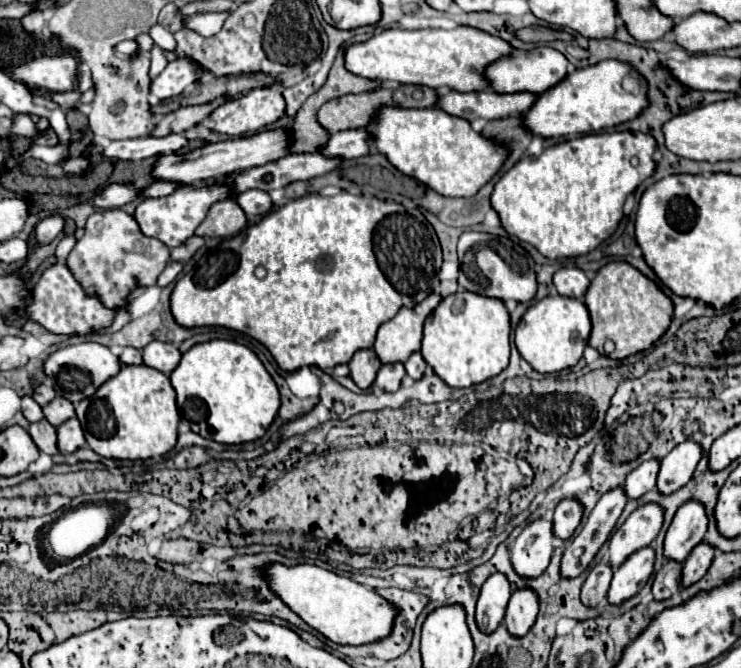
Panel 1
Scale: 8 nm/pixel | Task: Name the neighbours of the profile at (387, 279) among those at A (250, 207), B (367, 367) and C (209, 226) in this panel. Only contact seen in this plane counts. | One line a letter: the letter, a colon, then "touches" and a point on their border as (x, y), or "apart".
A: touches (265, 213)
B: touches (356, 351)
C: touches (237, 233)

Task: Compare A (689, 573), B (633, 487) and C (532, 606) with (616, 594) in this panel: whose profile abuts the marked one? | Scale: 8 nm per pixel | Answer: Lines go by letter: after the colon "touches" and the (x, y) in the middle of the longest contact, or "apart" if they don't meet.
A: apart
B: apart
C: apart

